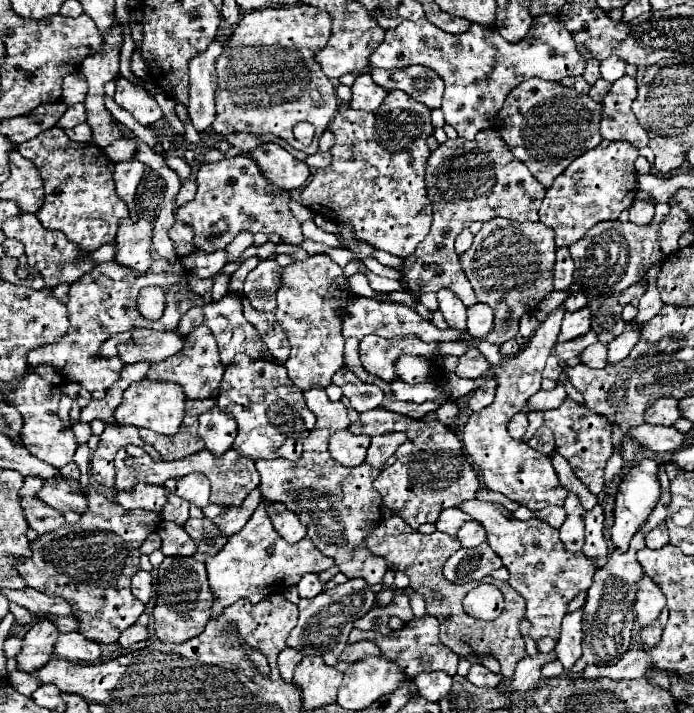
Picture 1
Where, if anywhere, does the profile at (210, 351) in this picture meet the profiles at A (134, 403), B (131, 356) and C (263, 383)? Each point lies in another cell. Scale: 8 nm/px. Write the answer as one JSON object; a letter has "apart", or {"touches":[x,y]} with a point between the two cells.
{"A":{"touches":[170,382]},"B":{"touches":[172,355]},"C":{"touches":[221,379]}}

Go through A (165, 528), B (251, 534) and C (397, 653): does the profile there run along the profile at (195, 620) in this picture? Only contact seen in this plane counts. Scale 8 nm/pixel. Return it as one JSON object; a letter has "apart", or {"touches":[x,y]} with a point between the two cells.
{"A":{"touches":[178,556]},"B":{"touches":[209,589]},"C":"apart"}

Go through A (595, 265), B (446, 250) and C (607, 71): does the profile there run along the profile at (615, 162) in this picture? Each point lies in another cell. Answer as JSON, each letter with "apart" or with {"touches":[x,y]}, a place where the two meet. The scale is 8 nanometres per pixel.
{"A":{"touches":[591,228]},"B":{"touches":[540,206]},"C":"apart"}

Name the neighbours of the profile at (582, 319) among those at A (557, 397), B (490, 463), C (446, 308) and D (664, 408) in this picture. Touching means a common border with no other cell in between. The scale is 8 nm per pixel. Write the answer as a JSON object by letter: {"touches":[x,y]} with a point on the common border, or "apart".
{"A":"apart","B":{"touches":[560,326]},"C":"apart","D":"apart"}

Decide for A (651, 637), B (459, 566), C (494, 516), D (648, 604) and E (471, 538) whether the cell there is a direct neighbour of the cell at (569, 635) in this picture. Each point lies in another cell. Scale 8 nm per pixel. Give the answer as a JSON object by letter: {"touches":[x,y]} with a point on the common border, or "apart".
{"A":"apart","B":"apart","C":{"touches":[561,626]},"D":"apart","E":"apart"}

